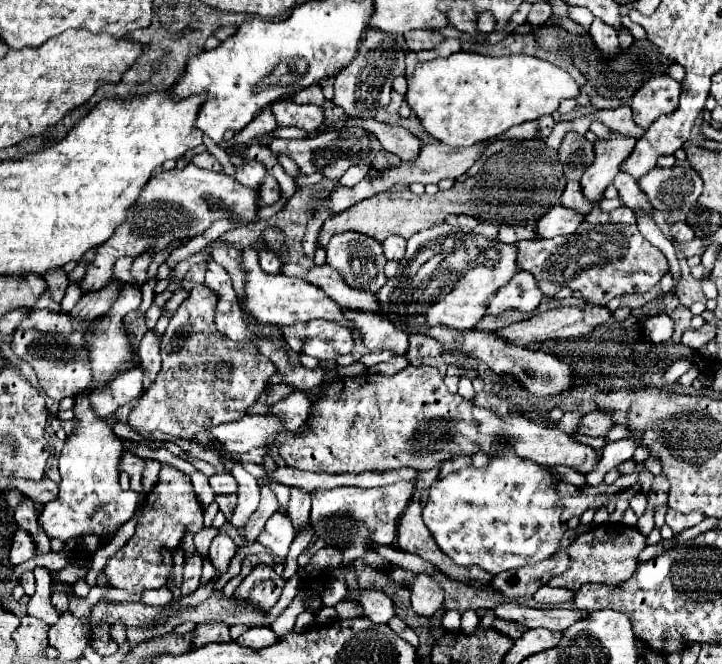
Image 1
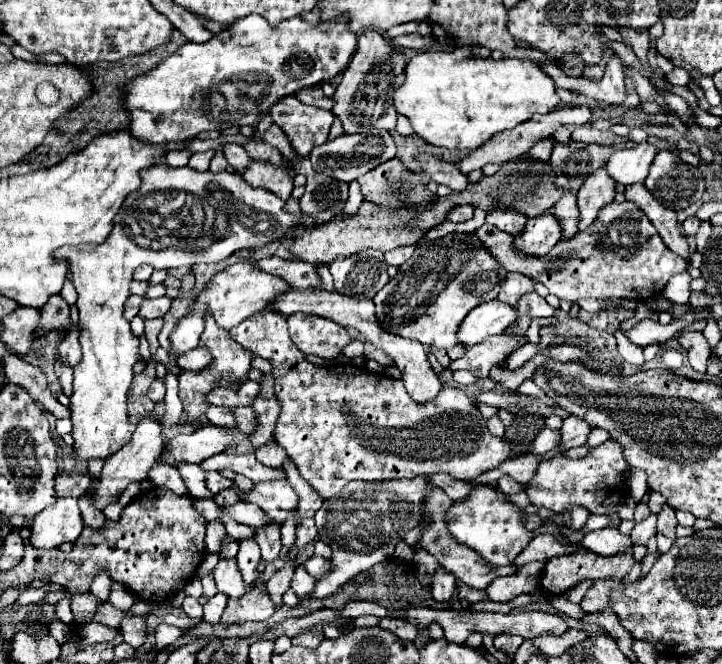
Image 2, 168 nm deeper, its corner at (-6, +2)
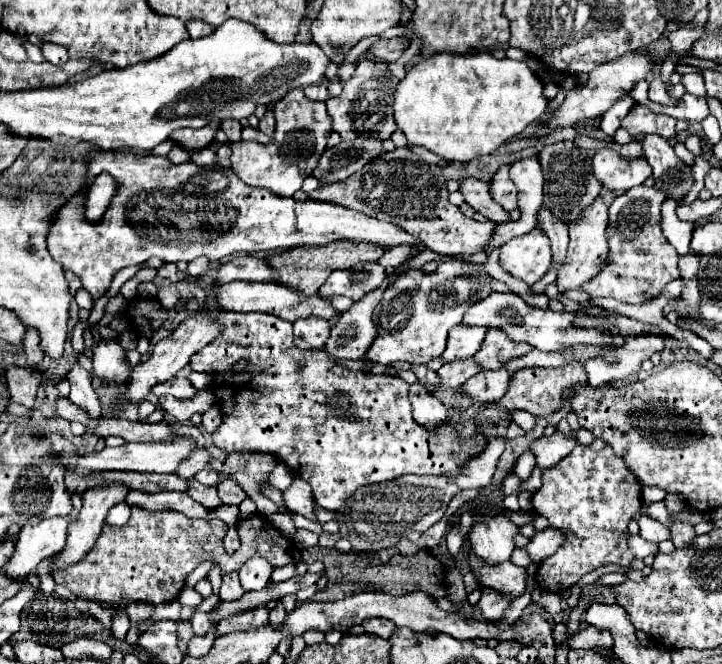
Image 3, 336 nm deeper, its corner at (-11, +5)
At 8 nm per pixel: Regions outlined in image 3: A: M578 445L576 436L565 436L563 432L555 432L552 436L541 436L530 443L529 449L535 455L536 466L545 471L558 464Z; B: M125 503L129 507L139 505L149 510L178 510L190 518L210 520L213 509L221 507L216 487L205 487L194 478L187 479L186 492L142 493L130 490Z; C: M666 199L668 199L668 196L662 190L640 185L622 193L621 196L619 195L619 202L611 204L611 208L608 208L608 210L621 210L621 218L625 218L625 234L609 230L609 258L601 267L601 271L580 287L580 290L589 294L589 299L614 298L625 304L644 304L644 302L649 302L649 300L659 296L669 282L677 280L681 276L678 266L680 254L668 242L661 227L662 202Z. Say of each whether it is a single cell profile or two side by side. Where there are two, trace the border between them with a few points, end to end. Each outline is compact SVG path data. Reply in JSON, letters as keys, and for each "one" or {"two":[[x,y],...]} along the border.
{"A":"one","B":{"two":[[185,493],[188,493],[194,499],[212,509]]},"C":"one"}

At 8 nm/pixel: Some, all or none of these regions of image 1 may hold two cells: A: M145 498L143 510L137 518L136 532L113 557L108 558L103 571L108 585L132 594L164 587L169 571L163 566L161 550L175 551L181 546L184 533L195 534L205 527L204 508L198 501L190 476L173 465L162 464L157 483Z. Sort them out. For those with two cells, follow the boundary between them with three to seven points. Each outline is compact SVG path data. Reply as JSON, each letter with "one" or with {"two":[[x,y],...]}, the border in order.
{"A":"one"}

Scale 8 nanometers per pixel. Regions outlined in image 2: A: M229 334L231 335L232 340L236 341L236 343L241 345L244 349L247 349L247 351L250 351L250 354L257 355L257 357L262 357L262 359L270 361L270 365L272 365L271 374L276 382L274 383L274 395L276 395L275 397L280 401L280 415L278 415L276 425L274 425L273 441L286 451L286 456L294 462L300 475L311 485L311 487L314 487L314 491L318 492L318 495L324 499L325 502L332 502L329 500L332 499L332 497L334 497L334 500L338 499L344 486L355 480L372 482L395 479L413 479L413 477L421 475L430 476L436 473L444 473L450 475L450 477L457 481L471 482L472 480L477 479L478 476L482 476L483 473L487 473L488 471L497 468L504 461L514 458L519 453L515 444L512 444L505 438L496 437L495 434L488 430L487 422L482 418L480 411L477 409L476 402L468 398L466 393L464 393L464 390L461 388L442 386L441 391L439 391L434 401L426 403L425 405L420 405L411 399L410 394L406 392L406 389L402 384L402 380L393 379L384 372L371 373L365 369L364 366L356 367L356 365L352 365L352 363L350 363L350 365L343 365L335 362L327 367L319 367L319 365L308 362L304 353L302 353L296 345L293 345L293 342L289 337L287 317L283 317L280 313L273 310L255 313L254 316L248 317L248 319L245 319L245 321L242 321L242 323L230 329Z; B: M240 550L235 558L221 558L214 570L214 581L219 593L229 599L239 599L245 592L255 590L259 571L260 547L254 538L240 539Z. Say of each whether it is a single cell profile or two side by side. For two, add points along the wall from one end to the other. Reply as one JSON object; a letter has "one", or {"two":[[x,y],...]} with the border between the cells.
{"A":"one","B":{"two":[[235,557],[241,574],[245,591]]}}

